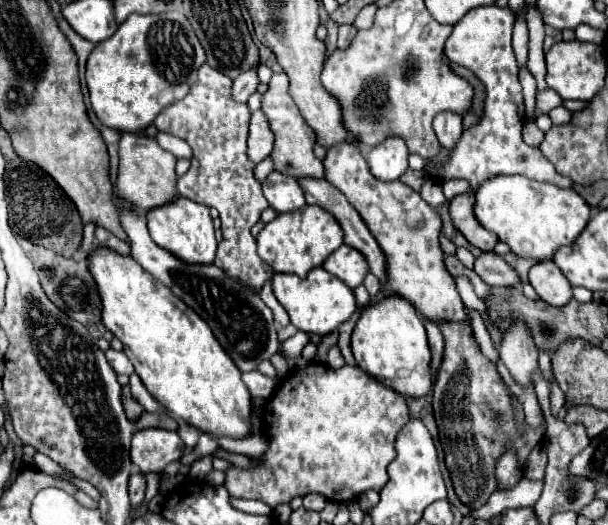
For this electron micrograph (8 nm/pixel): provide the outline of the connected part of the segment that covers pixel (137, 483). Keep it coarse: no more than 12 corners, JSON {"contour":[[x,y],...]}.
{"contour":[[142,474],[130,476],[130,490],[132,506],[144,502],[146,480]]}

